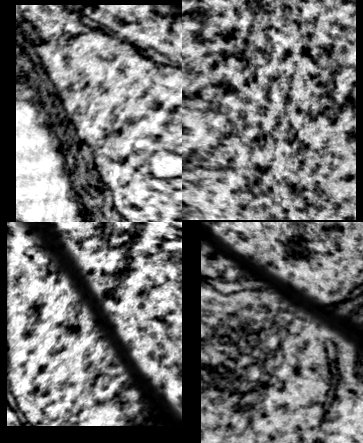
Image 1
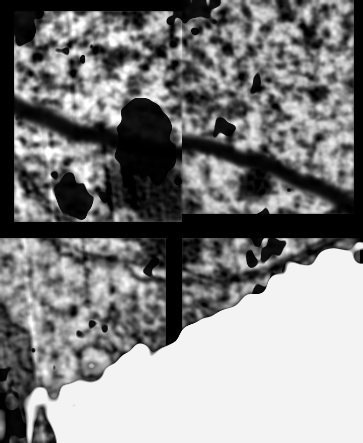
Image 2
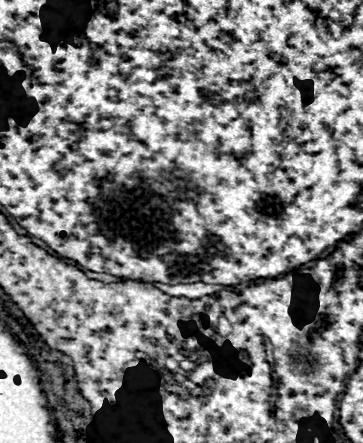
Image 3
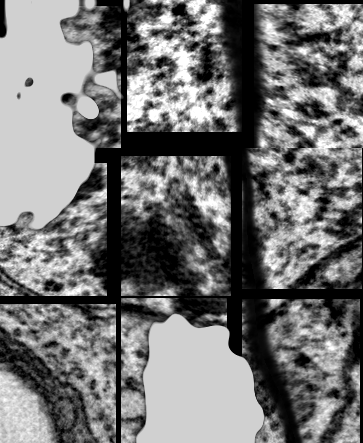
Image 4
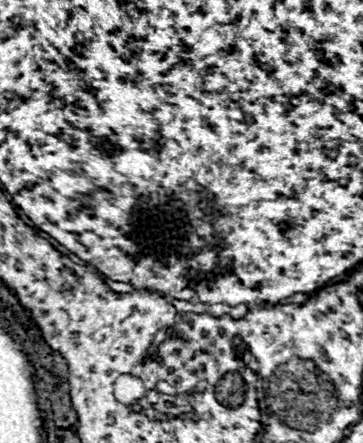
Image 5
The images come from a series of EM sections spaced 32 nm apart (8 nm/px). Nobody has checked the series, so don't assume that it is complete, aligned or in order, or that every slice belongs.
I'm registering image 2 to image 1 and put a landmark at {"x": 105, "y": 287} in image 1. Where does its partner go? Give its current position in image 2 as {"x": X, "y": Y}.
{"x": 99, "y": 63}

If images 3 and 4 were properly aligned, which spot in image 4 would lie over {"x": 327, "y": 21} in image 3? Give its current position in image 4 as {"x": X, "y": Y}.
{"x": 308, "y": 65}

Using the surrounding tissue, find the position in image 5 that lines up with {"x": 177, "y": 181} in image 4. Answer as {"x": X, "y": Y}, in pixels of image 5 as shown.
{"x": 194, "y": 170}

